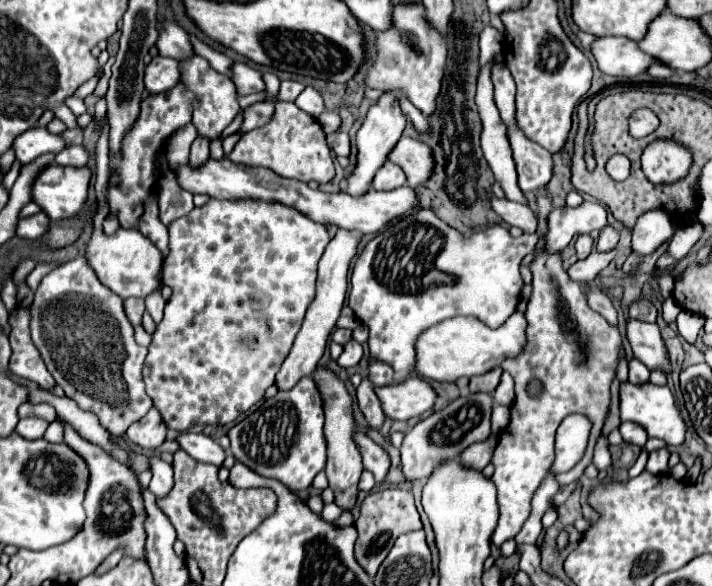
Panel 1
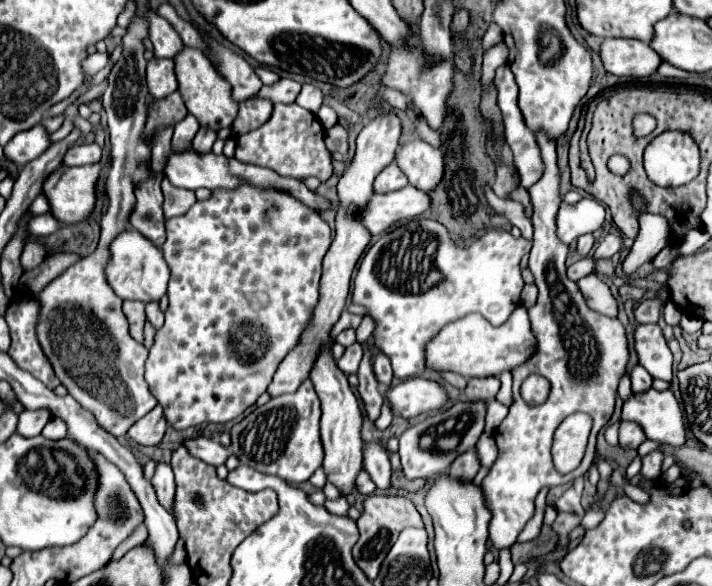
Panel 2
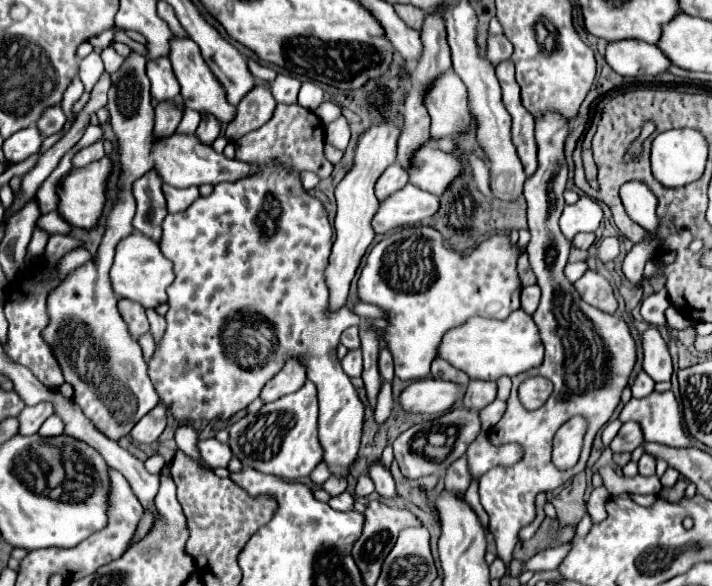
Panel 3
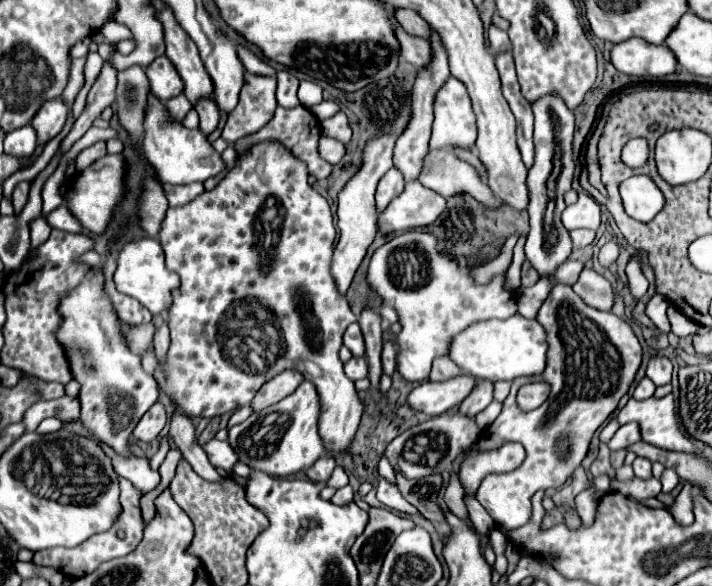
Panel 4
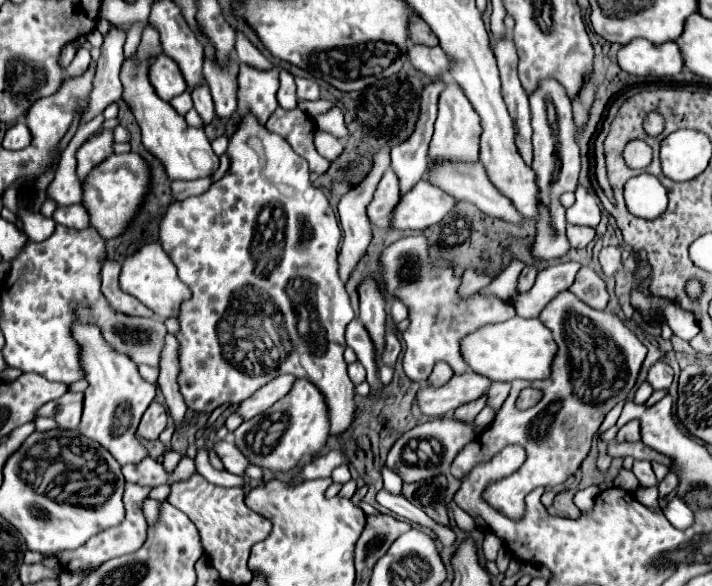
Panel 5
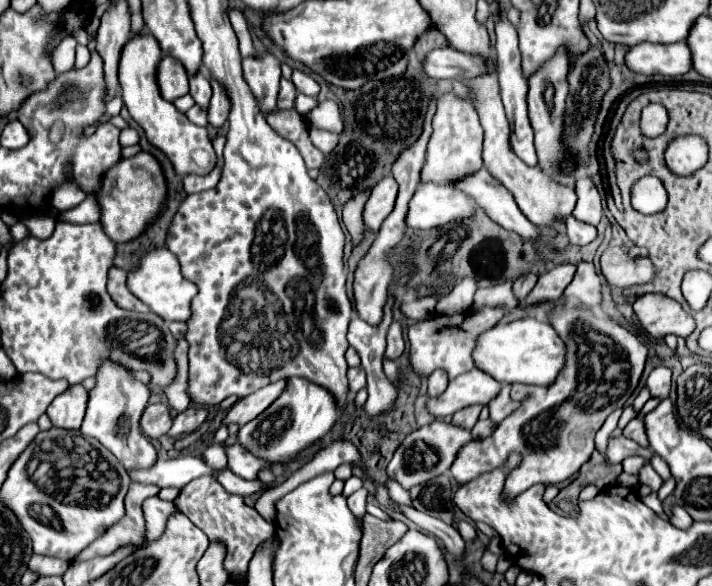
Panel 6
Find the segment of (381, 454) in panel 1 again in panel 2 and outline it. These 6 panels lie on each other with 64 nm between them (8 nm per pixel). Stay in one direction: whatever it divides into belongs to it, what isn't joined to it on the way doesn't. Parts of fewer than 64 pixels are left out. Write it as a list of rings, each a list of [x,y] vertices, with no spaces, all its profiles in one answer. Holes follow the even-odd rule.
[[[364,442],[364,470],[370,474],[374,484],[380,490],[390,488],[390,460],[386,448],[378,446],[376,442]]]

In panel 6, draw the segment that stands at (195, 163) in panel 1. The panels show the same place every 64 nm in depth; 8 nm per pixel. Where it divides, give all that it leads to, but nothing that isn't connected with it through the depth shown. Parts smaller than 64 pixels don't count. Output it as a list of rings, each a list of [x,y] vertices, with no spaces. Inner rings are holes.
[[[202,72],[198,76],[194,76],[194,78],[190,78],[190,96],[194,98],[194,102],[200,108],[208,110],[208,102],[210,102],[210,96],[212,96],[212,88],[208,84],[208,78],[202,76]]]

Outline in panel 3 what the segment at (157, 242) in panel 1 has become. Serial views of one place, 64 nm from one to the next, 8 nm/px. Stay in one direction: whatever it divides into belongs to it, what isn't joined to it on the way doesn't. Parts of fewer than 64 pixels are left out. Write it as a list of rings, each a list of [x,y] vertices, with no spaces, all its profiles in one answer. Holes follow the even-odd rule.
[[[152,168],[132,186],[136,198],[136,216],[132,226],[144,236],[158,242],[162,238],[162,220],[166,218],[166,200],[162,194],[162,178]]]

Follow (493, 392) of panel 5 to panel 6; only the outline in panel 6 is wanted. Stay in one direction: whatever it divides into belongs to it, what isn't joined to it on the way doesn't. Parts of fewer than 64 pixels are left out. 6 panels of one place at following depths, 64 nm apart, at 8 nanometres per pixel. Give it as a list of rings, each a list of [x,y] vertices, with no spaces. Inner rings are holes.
[[[502,384],[500,392],[488,402],[490,408],[490,420],[494,424],[500,424],[500,420],[504,420],[504,416],[508,416],[512,410],[516,410],[516,402],[510,400],[510,384]]]

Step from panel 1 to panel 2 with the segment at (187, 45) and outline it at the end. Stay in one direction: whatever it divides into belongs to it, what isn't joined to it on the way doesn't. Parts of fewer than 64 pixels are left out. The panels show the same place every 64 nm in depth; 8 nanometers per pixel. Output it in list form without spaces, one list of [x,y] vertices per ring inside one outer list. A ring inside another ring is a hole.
[[[148,12],[148,22],[150,22],[150,40],[154,44],[156,58],[174,58],[178,52],[184,50],[180,34],[166,18],[158,16],[156,12]]]

